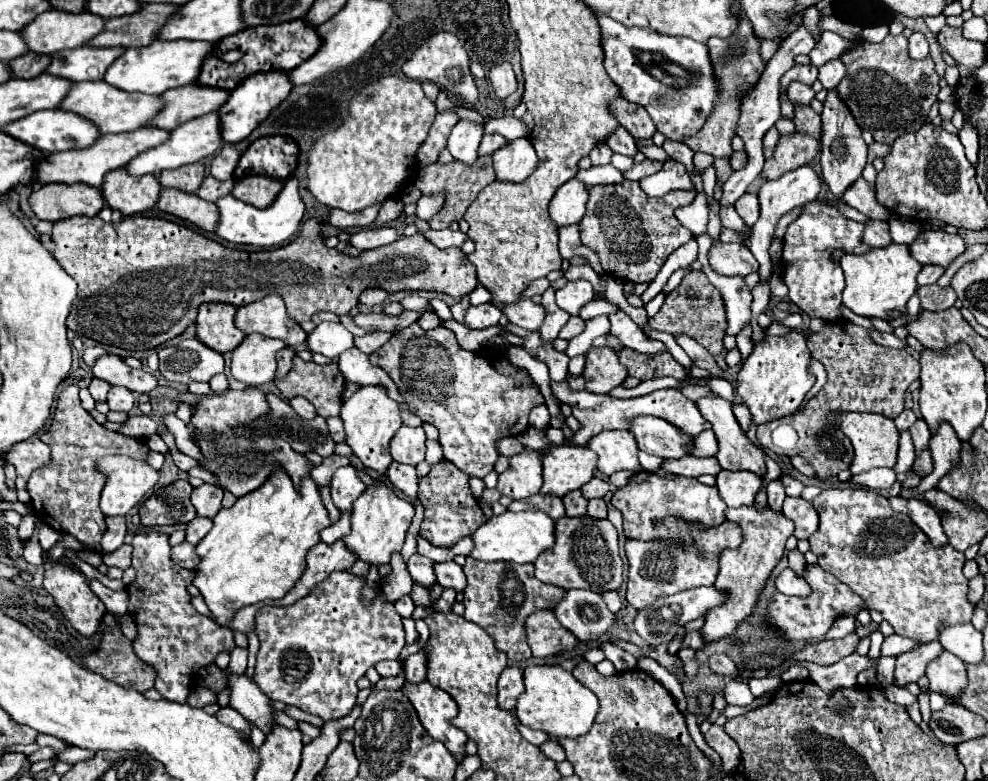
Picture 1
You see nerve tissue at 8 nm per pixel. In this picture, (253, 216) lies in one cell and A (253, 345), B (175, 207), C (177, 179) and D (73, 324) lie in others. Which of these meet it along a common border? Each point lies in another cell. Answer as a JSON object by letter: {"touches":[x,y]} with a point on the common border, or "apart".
{"A":"apart","B":{"touches":[217,216]},"C":"apart","D":{"touches":[288,240]}}

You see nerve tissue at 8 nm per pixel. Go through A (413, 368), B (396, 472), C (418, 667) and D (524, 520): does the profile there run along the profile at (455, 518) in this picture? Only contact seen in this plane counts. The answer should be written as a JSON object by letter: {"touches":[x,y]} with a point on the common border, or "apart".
{"A":{"touches":[457,467]},"B":{"touches":[417,487]},"C":"apart","D":{"touches":[477,527]}}

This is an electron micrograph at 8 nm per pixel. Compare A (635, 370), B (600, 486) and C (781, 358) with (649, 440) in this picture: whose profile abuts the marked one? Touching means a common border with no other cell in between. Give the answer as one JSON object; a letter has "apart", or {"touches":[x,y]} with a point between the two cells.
{"A":"apart","B":"apart","C":"apart"}

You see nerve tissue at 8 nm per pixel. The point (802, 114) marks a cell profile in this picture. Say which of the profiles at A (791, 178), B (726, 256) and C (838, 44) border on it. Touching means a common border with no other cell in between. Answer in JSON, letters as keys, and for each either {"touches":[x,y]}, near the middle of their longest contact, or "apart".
{"A":"apart","B":"apart","C":"apart"}

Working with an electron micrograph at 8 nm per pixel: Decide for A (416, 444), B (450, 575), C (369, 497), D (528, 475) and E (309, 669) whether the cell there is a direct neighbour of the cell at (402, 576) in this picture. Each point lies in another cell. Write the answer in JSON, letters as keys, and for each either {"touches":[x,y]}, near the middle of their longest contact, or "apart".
{"A":"apart","B":"apart","C":{"touches":[392,556]},"D":"apart","E":{"touches":[384,598]}}

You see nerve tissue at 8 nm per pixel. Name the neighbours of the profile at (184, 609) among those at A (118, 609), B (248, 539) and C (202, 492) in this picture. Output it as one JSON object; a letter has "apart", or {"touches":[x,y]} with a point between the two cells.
{"A":{"touches":[128,600]},"B":{"touches":[217,623]},"C":"apart"}

